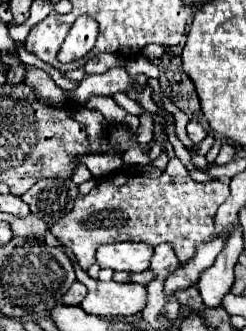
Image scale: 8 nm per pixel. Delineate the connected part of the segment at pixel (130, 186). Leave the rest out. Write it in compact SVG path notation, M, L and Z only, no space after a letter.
M111 174L103 178L89 194L77 196L73 210L63 216L59 222L55 222L49 230L51 234L77 256L77 262L83 270L89 270L89 266L95 262L95 250L101 244L109 242L145 242L151 246L157 246L161 242L171 242L173 248L177 250L179 260L189 260L195 254L195 244L201 244L207 240L214 232L214 218L217 208L227 200L229 196L229 186L221 184L219 180L211 180L207 184L195 182L189 176L185 178L173 178L167 174L161 174L159 178L147 178L143 174Z

